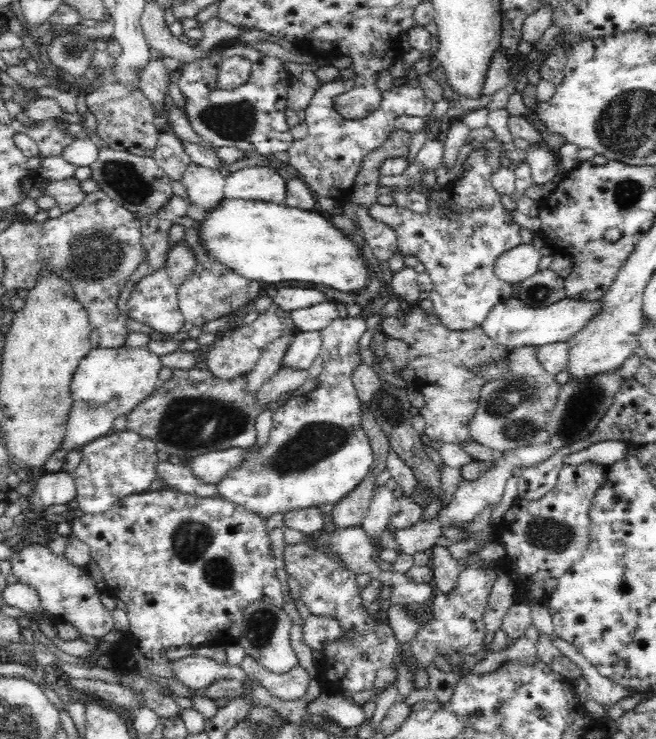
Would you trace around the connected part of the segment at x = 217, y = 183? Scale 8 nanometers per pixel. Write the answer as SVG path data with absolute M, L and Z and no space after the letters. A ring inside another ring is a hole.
M190 162L182 174L181 183L186 187L191 202L206 211L212 210L225 198L225 179L218 169Z

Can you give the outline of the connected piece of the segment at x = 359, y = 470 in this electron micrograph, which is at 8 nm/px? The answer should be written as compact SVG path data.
M348 316L338 317L320 330L322 344L319 356L323 358L323 365L317 376L317 385L305 395L290 397L273 413L270 440L264 447L259 448L255 443L252 448L247 448L245 460L217 484L221 498L267 519L277 512L286 514L290 510L338 504L364 480L372 468L375 455L362 426L362 403L352 374L364 359L358 342L367 328L366 318Z

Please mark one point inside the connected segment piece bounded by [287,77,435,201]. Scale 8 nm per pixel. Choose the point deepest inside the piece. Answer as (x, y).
(329, 157)

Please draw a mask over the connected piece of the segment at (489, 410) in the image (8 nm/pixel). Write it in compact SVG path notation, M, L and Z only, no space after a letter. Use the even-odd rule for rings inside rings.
M525 346L509 351L509 369L501 378L488 381L482 388L479 406L469 421L469 432L476 443L500 452L522 446L548 443L550 412L558 402L560 386L536 357L536 347Z

